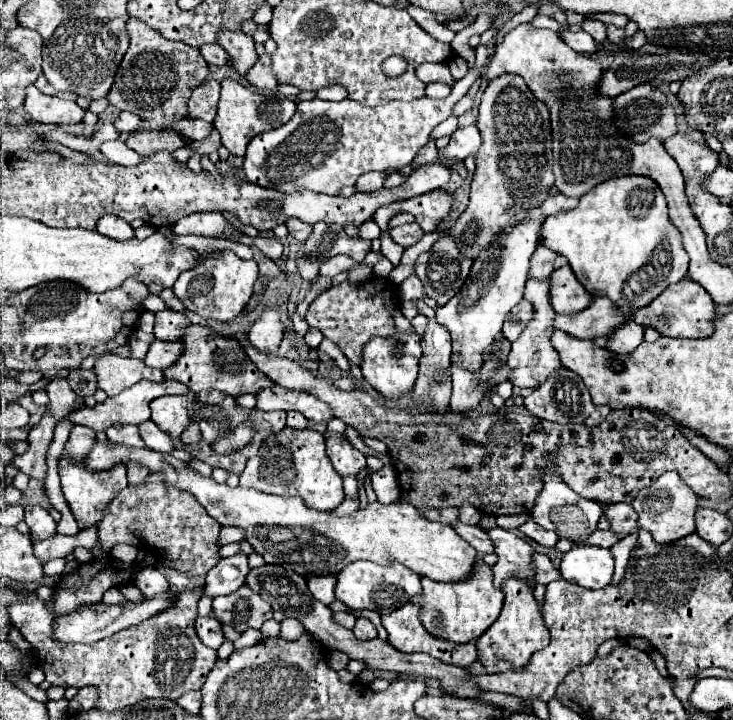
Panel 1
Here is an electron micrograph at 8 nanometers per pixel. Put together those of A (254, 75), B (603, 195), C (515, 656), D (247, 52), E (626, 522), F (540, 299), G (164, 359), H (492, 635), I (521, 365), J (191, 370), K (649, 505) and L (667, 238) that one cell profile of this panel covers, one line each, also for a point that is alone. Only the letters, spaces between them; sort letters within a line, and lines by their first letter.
A
B L
C H
D
E
F I
G
J
K

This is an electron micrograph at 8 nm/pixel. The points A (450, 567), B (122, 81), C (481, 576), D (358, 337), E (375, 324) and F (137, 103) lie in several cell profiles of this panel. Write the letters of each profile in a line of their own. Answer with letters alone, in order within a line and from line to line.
A
B F
C
D E

